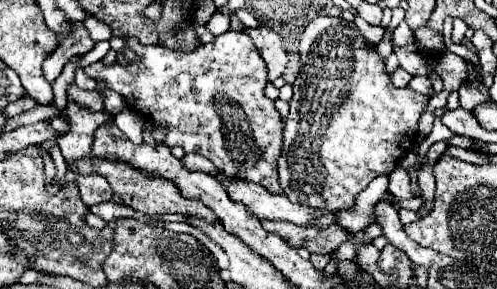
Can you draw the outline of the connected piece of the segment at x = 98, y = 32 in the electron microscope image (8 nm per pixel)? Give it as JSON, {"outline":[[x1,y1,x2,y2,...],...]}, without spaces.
{"outline":[[88,17,86,21,82,21,84,27,88,29,90,33,90,39,94,43,100,43,100,41,110,41,112,39,112,29,108,29,108,25,104,25,102,21,94,19,94,17]]}

